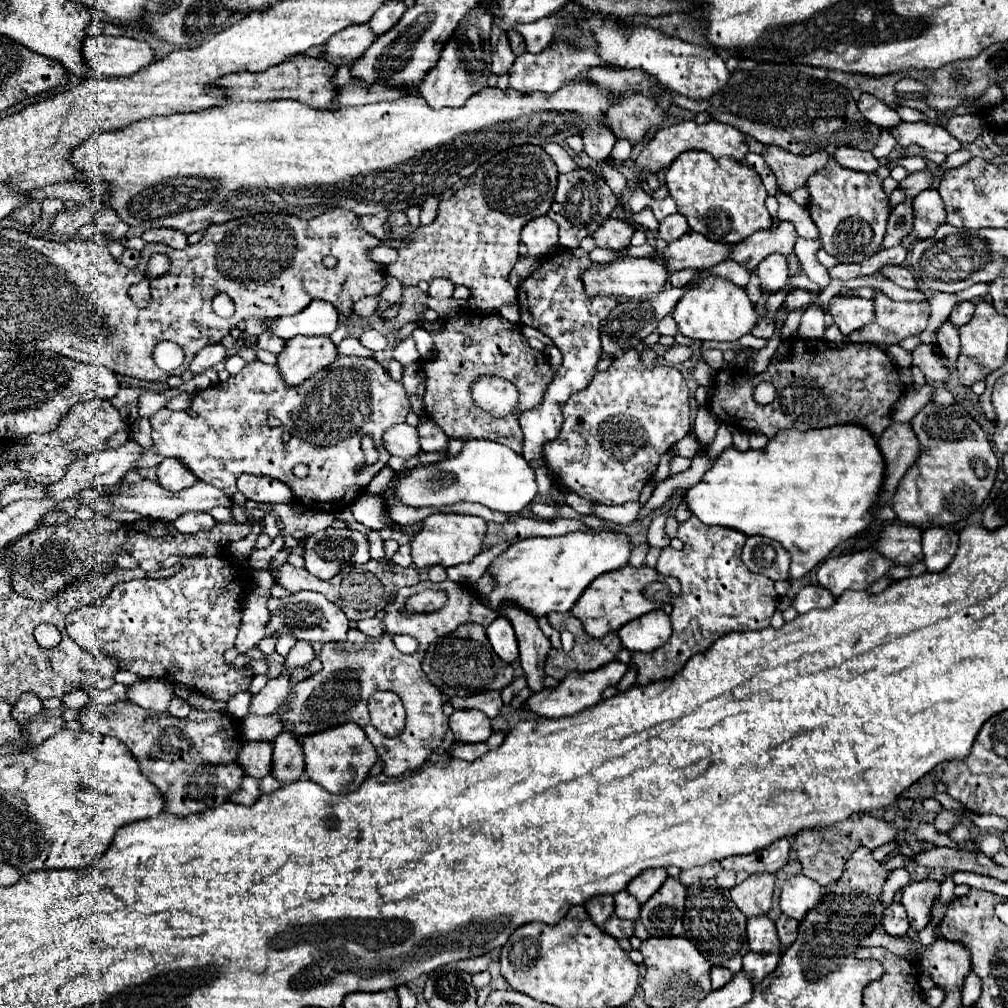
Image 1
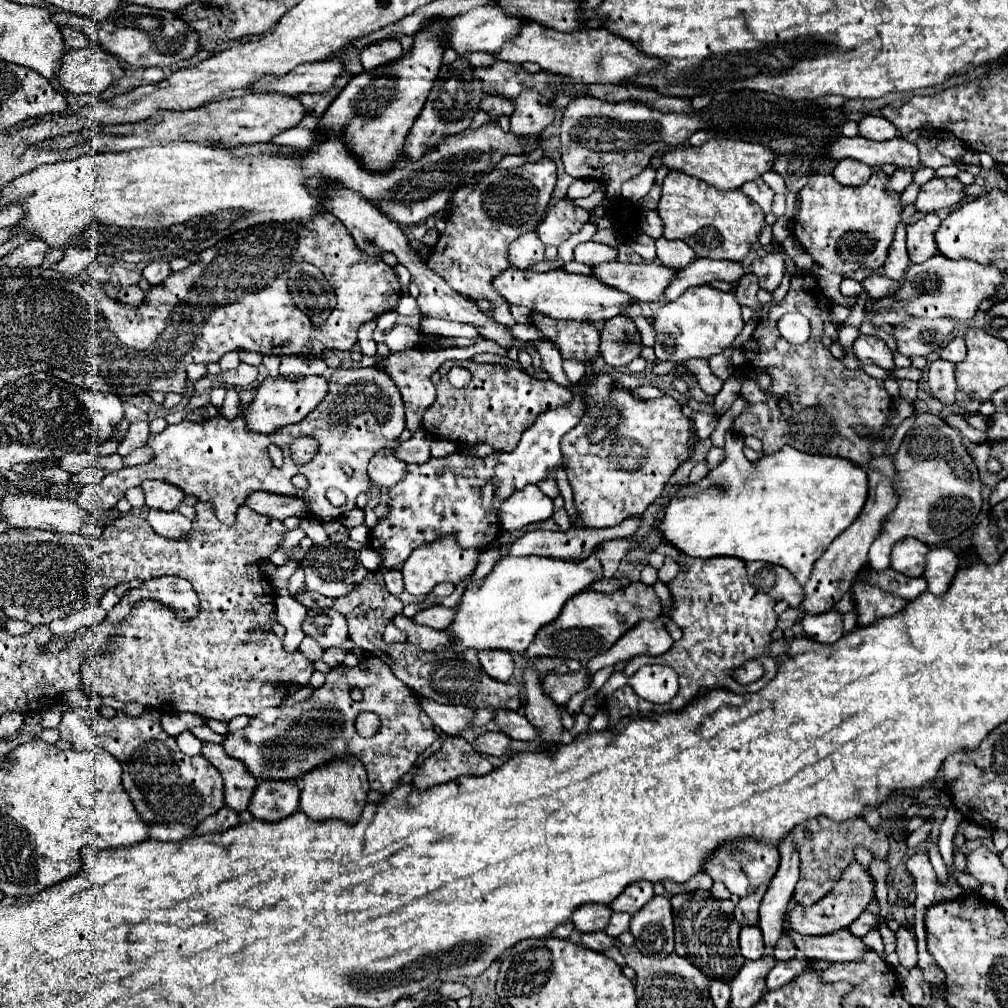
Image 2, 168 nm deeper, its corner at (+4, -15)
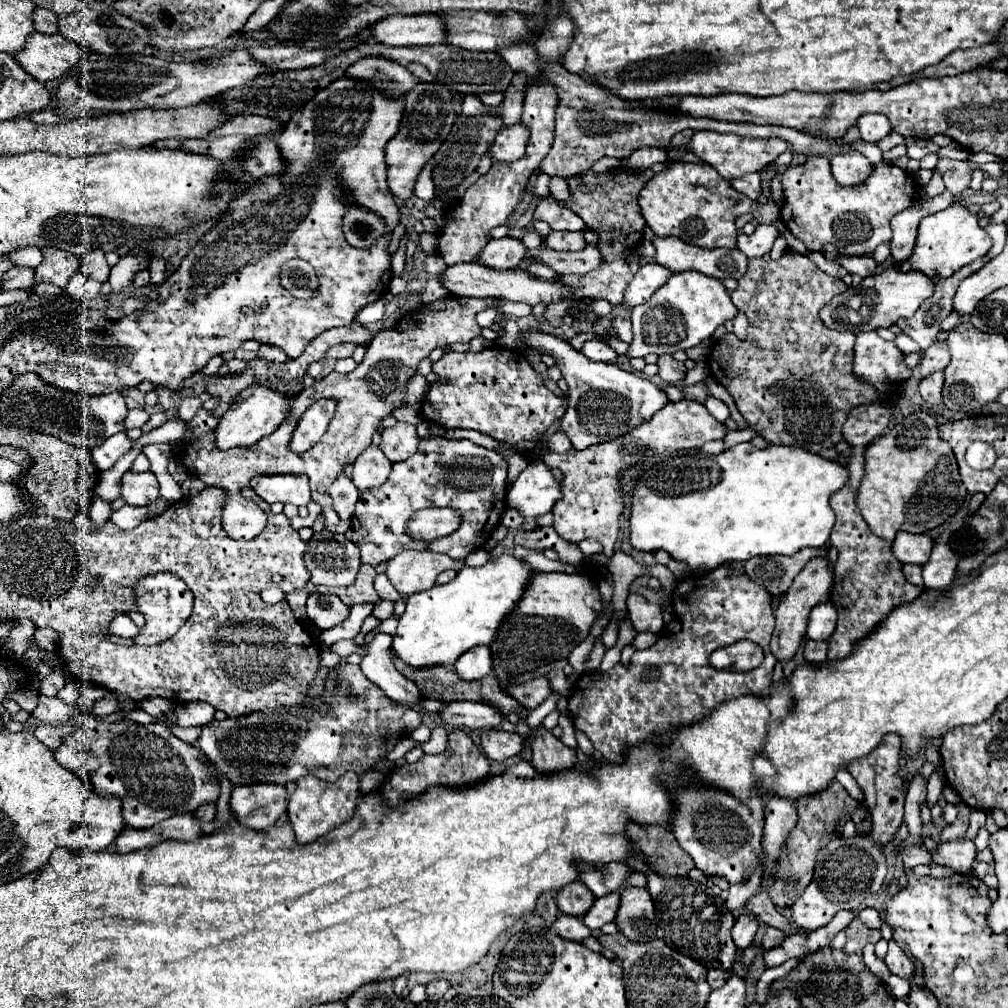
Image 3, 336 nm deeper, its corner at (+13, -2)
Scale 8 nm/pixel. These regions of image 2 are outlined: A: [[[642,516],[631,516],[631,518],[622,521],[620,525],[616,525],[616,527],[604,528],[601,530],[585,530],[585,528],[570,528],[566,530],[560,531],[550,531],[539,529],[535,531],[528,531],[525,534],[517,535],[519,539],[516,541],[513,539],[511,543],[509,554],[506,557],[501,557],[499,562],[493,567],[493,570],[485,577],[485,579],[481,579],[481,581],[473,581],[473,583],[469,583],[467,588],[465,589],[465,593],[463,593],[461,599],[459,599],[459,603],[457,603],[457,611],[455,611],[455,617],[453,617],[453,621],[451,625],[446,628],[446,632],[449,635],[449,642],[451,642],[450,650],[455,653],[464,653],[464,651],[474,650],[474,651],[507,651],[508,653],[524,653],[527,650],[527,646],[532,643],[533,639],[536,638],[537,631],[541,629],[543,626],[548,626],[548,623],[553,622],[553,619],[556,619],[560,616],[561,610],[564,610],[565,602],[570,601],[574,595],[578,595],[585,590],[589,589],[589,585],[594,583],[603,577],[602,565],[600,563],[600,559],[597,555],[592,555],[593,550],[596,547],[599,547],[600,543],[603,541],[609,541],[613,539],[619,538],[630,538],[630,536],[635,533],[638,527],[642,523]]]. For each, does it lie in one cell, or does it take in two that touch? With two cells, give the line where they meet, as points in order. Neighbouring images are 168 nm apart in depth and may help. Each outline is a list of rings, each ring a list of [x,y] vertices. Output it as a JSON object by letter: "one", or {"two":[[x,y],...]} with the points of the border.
{"A":{"two":[[508,555],[536,555],[563,560],[582,560],[591,555]]}}

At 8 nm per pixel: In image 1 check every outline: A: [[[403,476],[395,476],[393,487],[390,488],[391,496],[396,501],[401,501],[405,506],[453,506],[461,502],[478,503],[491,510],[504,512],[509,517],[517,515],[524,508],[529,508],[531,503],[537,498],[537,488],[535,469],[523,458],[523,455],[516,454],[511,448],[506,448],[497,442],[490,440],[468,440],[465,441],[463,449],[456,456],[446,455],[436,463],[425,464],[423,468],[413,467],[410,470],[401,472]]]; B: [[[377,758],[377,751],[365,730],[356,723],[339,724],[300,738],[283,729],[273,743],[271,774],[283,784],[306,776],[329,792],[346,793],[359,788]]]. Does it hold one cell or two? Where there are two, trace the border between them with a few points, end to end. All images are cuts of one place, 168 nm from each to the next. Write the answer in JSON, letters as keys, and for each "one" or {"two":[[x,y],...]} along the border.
{"A":"one","B":{"two":[[299,738],[303,752],[305,775]]}}

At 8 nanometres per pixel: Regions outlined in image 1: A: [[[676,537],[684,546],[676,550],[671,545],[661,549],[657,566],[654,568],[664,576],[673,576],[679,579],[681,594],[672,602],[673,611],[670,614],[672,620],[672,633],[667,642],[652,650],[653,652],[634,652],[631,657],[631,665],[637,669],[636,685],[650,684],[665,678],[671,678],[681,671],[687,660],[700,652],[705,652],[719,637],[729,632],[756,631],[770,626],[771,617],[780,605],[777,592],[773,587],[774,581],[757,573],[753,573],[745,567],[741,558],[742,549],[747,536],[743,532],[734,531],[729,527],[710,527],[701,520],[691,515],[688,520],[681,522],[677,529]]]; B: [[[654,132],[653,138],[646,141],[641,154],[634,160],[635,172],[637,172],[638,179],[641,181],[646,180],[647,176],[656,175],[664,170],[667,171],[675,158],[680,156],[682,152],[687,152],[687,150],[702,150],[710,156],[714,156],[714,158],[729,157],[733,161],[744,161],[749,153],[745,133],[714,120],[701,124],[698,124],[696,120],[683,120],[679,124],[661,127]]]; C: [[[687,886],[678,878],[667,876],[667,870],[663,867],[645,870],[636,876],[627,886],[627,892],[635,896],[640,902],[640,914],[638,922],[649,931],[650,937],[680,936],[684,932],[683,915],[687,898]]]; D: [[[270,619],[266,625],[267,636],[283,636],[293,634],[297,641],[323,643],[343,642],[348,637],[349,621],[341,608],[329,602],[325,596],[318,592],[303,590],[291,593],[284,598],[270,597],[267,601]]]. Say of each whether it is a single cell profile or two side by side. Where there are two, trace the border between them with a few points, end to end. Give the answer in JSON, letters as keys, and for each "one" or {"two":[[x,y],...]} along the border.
{"A":"one","B":"one","C":{"two":[[668,877],[655,891],[642,905]]},"D":"one"}

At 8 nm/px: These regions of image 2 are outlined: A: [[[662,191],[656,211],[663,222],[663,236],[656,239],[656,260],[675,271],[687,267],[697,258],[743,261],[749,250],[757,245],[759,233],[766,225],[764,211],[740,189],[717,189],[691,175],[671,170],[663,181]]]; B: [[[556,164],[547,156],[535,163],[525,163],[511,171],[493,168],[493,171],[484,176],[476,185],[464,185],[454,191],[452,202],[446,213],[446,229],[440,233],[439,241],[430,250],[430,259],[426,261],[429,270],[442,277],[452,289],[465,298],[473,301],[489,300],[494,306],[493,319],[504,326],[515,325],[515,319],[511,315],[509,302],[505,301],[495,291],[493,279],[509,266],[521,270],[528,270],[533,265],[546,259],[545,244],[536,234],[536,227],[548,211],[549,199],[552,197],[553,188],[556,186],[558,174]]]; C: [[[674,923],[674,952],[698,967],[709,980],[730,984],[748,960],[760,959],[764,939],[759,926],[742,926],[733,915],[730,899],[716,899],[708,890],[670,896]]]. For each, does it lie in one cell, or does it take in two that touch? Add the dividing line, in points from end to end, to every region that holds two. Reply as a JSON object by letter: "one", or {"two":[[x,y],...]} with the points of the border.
{"A":{"two":[[662,236],[682,240],[697,257]]},"B":{"two":[[535,232],[527,231],[520,234],[508,246],[507,260],[510,265]]},"C":{"two":[[742,926],[739,932],[739,950],[746,961]]}}

